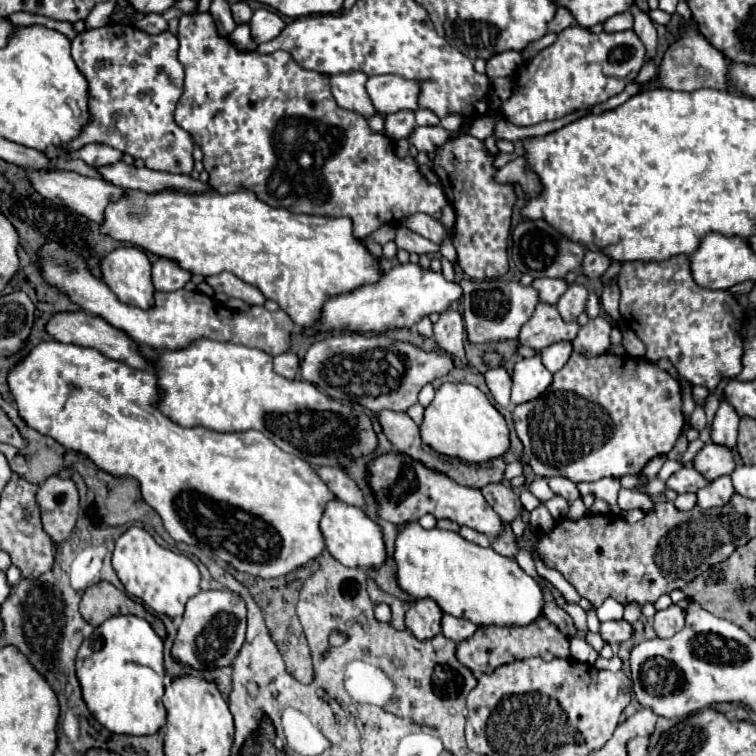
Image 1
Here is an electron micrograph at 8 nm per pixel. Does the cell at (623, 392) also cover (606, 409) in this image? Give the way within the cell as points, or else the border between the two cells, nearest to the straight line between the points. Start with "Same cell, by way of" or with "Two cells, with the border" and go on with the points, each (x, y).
Same cell, by way of (611, 408)

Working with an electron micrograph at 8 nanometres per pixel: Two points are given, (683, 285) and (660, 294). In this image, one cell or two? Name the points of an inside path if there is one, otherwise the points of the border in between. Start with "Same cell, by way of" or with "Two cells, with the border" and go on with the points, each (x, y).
Same cell, by way of (660, 293)

